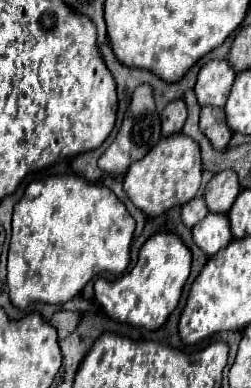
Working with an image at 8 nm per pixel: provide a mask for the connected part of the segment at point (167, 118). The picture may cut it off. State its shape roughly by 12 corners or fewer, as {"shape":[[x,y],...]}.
{"shape":[[183,99],[173,101],[161,113],[163,137],[179,133],[187,119]]}

